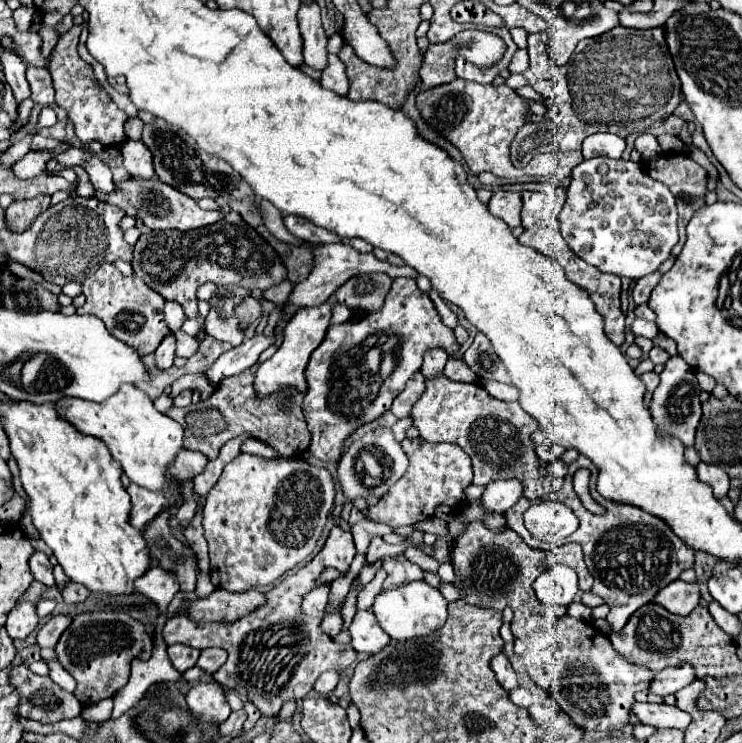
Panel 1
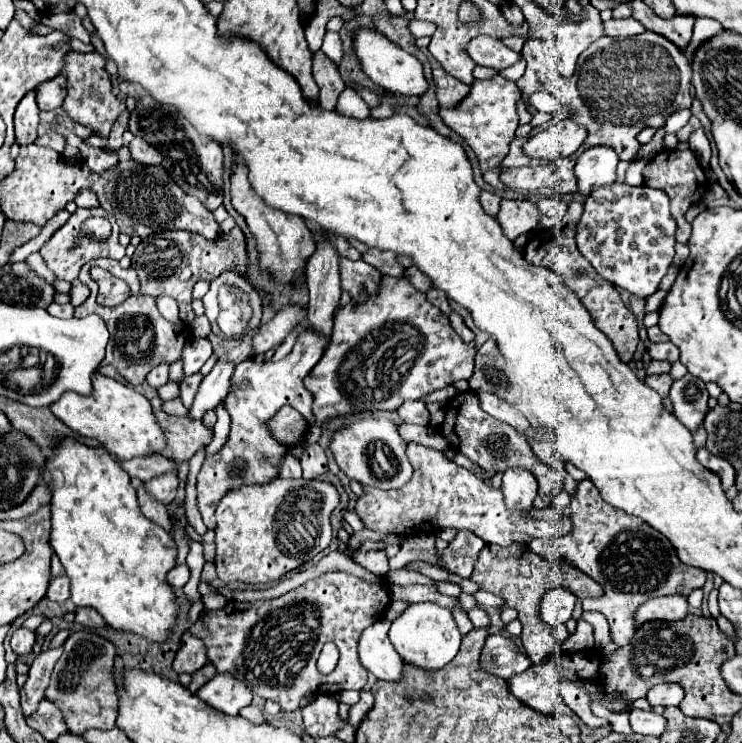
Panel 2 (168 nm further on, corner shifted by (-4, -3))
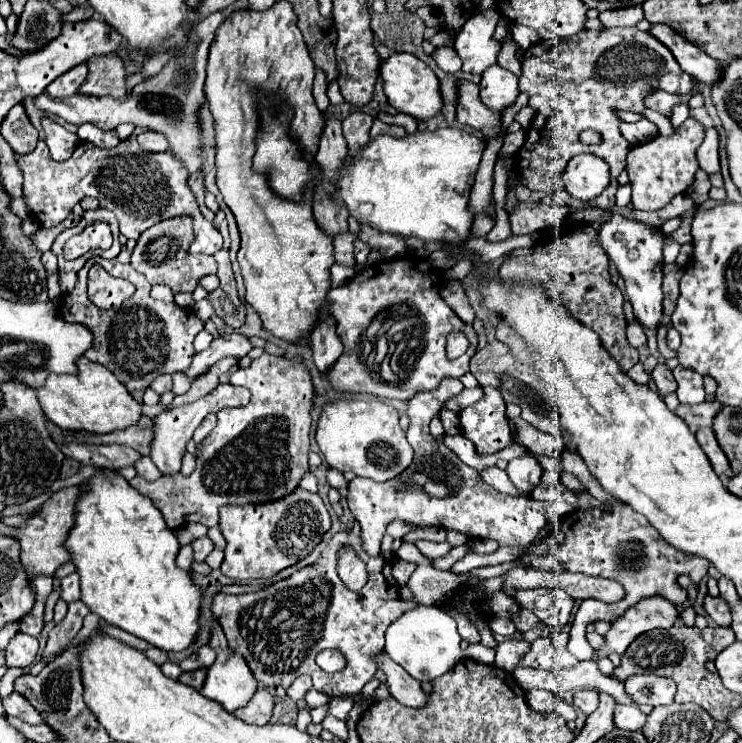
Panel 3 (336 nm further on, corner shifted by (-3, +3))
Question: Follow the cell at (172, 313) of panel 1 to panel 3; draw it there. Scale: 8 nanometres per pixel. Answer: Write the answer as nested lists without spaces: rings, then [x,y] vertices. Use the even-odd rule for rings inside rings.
[[[153,285],[151,297],[153,297],[153,299],[161,299],[161,301],[165,301],[165,303],[171,303],[171,301],[173,301],[173,291],[171,291],[167,285]]]

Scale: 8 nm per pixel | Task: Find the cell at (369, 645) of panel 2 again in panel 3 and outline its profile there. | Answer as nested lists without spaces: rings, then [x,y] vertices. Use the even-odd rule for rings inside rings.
[[[381,653],[377,655],[377,663],[381,665],[381,669],[385,671],[387,675],[387,687],[389,687],[389,695],[393,699],[397,699],[401,705],[405,707],[425,707],[427,705],[427,699],[429,699],[429,693],[425,693],[421,689],[421,683],[415,681],[413,677],[409,677],[409,673],[405,673],[399,665],[395,665],[387,653]]]

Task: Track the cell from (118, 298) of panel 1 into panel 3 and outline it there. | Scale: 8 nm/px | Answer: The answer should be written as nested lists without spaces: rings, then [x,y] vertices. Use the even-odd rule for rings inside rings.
[[[91,259],[79,273],[77,273],[77,285],[71,293],[63,295],[61,301],[61,317],[67,323],[81,323],[93,333],[93,345],[87,349],[85,357],[105,365],[115,377],[127,387],[129,393],[143,391],[151,385],[155,377],[161,373],[177,373],[185,371],[191,365],[191,359],[195,355],[193,339],[195,335],[205,327],[205,323],[191,311],[183,309],[175,303],[163,303],[155,301],[149,295],[151,283],[137,273],[131,265],[123,265],[117,259]],[[93,263],[99,263],[107,273],[113,273],[115,277],[127,279],[135,285],[133,297],[129,297],[121,307],[117,309],[99,309],[93,305],[87,297],[87,273],[93,267]]]

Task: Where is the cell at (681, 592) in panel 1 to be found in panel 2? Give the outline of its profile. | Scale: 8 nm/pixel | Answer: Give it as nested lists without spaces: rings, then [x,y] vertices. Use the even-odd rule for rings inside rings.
[[[666,595],[658,599],[648,599],[636,615],[636,627],[652,619],[680,621],[688,615],[688,599],[684,595]]]

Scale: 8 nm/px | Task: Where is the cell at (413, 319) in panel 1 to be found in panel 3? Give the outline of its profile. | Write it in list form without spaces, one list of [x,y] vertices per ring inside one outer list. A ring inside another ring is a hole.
[[[403,255],[393,261],[379,261],[361,269],[349,283],[329,291],[329,315],[337,321],[337,335],[341,337],[345,351],[333,369],[327,373],[331,385],[349,393],[369,393],[383,399],[407,401],[419,391],[437,389],[447,377],[463,377],[469,373],[469,361],[477,351],[477,335],[471,325],[465,325],[439,295],[441,271],[433,267],[425,257]],[[449,331],[463,331],[469,339],[469,349],[459,359],[447,359],[445,337]]]

